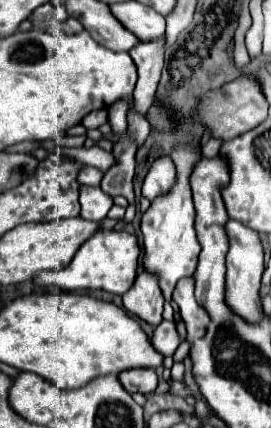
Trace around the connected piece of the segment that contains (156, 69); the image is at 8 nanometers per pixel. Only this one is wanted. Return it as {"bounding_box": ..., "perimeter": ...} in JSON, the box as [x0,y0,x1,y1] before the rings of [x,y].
{"bounding_box":[129,35,165,115],"perimeter":[[[165,35],[155,39],[153,43],[141,41],[133,51],[129,51],[131,59],[137,65],[137,85],[135,85],[135,109],[145,115],[153,103],[153,95],[157,91],[157,83],[163,69],[163,53],[165,53]]]}

